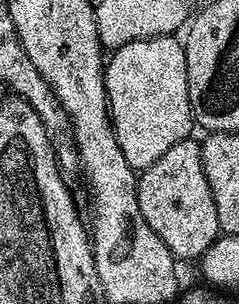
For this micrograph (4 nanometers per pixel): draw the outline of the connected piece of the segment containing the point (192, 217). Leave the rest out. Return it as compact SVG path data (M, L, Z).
M195 139L174 143L162 159L139 174L136 183L142 219L150 223L150 231L154 231L154 235L166 243L172 256L181 262L195 262L203 257L222 233L218 211L214 207L214 195L202 167L200 146L201 142Z

